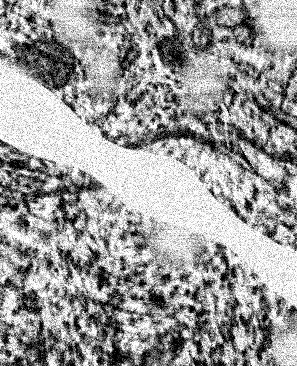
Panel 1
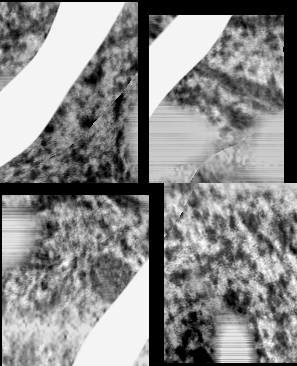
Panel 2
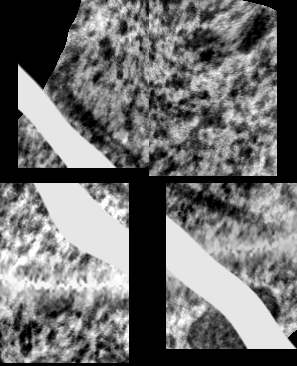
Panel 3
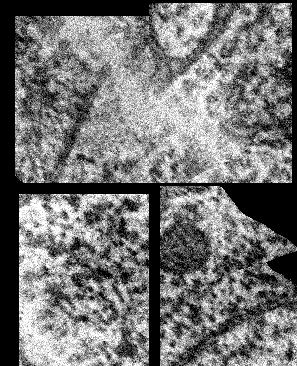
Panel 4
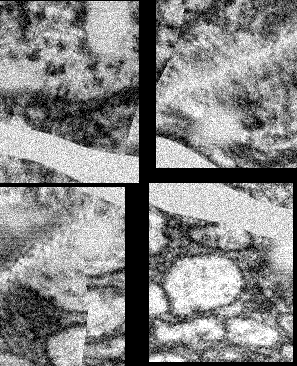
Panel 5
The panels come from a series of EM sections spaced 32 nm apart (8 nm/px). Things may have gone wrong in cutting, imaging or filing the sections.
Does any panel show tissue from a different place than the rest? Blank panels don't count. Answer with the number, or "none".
5

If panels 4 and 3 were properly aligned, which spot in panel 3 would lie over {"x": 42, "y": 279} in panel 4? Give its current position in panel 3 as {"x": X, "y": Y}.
{"x": 158, "y": 128}

